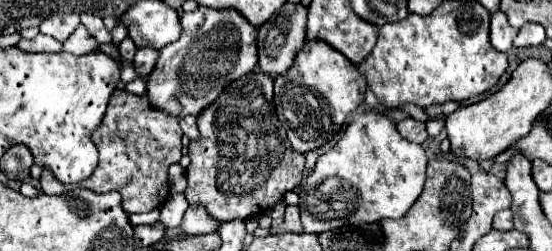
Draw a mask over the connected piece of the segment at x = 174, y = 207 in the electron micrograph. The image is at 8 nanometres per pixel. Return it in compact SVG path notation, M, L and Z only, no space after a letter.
M169 193L169 201L161 207L161 217L159 217L159 223L163 221L163 225L167 229L175 229L181 225L181 219L183 219L183 213L187 209L187 199L185 199L185 193Z

